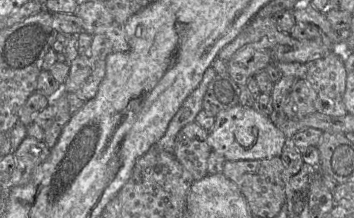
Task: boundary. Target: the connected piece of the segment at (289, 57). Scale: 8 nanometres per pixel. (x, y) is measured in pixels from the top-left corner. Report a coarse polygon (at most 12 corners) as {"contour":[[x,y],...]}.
{"contour":[[273,16],[252,18],[219,51],[228,61],[245,45],[269,49],[272,62],[305,64],[334,44],[324,34],[297,40]]}

